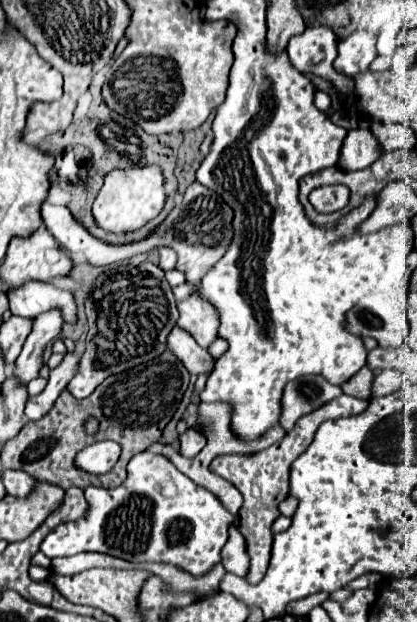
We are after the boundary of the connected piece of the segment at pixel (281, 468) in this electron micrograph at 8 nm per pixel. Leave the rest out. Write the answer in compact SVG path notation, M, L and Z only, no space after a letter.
M343 394L331 402L327 402L327 406L321 406L319 410L315 410L315 414L307 414L307 418L301 418L295 424L295 430L291 430L287 434L287 438L283 438L283 442L279 442L279 446L271 446L259 454L253 456L239 456L239 454L231 454L231 456L219 456L211 462L211 472L219 474L221 478L229 480L245 498L241 510L239 510L239 530L245 538L247 544L247 554L249 554L249 570L245 574L245 580L249 584L259 584L267 570L269 564L269 556L271 556L271 524L273 524L273 512L279 512L277 506L281 500L287 498L289 494L289 466L295 458L299 458L299 454L303 454L309 444L315 438L317 428L331 418L341 418L341 416L355 416L359 412L363 412L367 408L367 400Z

